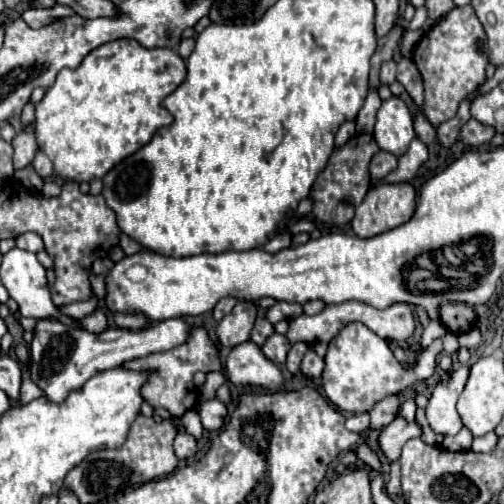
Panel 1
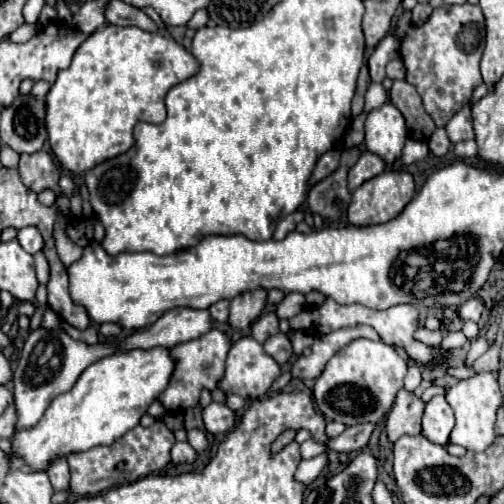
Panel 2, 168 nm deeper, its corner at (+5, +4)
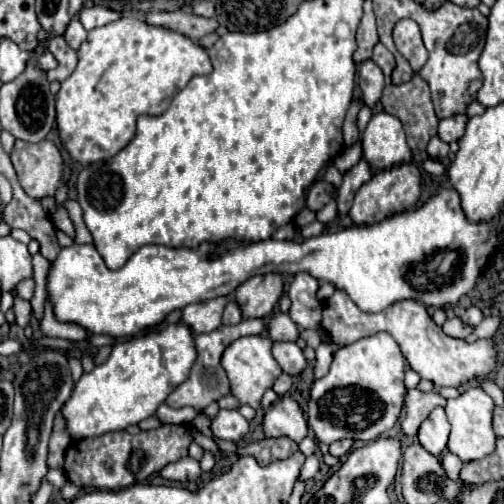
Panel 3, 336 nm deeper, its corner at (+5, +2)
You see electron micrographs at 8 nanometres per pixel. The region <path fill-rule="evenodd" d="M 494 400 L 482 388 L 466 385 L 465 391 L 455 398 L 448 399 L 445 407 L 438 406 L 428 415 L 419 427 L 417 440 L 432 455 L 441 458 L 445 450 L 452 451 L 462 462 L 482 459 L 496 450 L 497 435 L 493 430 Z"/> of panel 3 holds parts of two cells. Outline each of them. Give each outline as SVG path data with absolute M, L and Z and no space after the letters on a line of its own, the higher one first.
M466 385L465 391L459 393L455 398L448 399L445 403L445 412L448 422L451 426L449 433L447 450L452 451L455 455L460 457L462 462L472 461L475 459L482 459L486 455L490 455L496 450L497 435L493 430L493 412L495 409L494 400L482 388Z
M438 406L428 415L419 427L417 440L432 455L441 458L447 450L450 423L445 407Z

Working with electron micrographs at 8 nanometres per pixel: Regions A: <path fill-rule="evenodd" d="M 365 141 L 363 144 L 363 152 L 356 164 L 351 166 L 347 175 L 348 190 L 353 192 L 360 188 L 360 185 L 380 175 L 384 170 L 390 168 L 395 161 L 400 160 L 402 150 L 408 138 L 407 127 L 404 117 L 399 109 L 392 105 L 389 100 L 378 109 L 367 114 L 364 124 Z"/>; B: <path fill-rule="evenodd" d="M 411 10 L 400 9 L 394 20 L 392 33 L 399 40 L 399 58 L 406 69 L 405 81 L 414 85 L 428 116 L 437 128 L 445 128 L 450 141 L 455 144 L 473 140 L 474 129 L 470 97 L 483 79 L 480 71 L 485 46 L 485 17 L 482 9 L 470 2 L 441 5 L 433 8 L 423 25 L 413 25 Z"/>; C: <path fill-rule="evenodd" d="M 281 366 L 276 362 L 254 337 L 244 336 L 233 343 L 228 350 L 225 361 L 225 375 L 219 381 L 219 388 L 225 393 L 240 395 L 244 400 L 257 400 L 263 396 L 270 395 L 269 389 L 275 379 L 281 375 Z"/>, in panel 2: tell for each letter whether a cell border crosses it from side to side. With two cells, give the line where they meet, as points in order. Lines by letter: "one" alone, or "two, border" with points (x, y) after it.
A: two, border (363, 149), (367, 149), (379, 156), (389, 167)
B: two, border (468, 104), (466, 103), (447, 121), (445, 128)
C: one

